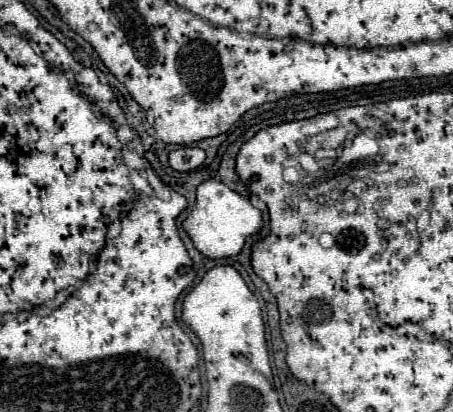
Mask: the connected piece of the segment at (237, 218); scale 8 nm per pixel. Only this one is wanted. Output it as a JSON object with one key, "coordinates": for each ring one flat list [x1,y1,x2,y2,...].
{"coordinates":[[211,178,199,184,197,188,197,202,193,212,187,214,183,228,191,236,195,248,213,260,237,256,249,236,257,236,263,228,261,210,255,208,247,198,239,196,237,192,229,190,221,180]]}

